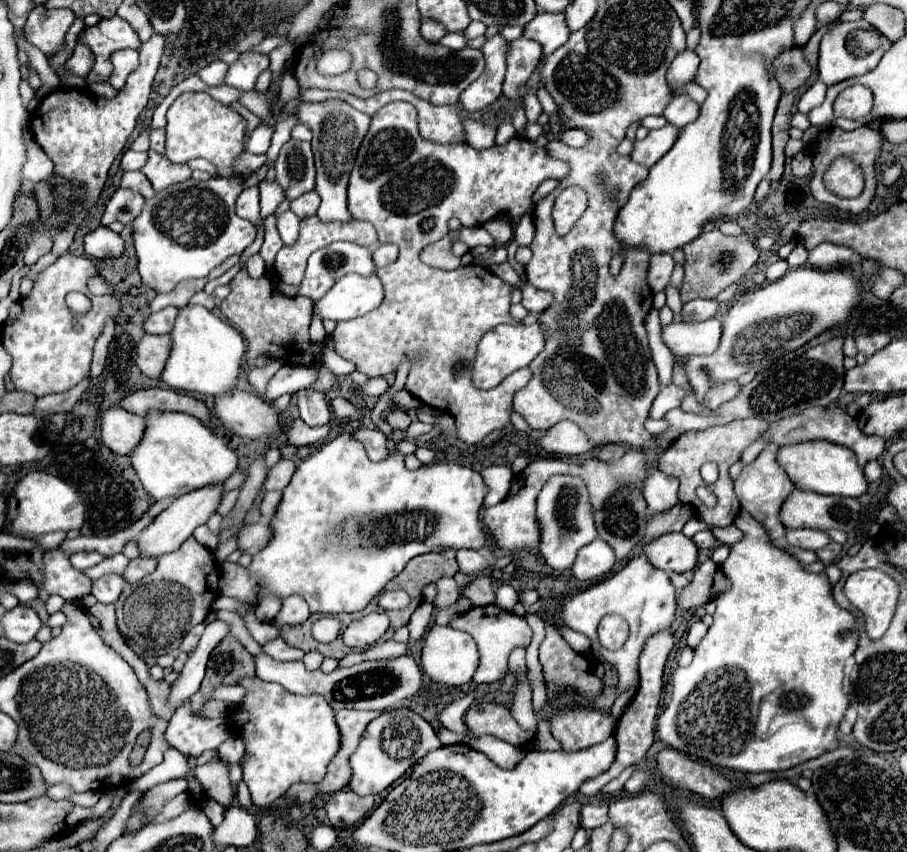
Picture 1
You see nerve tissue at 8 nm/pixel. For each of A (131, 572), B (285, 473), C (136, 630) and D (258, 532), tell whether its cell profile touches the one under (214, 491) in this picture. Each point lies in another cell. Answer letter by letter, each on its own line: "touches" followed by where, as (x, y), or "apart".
A: touches (149, 556)
B: apart
C: touches (177, 547)
D: apart

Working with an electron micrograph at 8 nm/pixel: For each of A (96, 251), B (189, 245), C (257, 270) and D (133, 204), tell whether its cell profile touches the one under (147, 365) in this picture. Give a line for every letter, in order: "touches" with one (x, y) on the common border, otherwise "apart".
A: apart
B: apart
C: apart
D: apart

